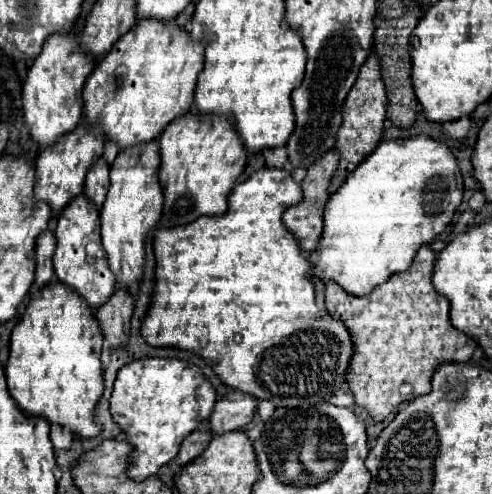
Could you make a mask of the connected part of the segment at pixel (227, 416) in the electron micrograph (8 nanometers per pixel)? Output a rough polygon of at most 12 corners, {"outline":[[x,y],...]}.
{"outline":[[229,391],[215,403],[213,433],[239,431],[257,413],[257,399]]}

